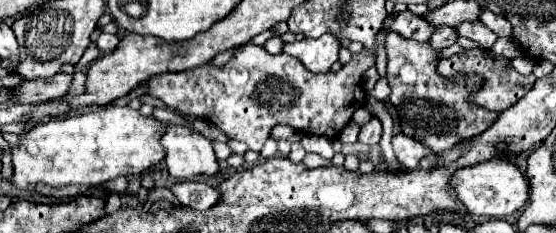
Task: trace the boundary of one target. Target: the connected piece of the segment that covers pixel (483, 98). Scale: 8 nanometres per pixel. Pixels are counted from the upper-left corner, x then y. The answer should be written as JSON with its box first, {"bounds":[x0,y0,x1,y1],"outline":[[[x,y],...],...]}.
{"bounds":[439,49,535,113],"outline":[[[471,49],[471,51],[465,51],[463,55],[453,55],[453,57],[443,59],[443,61],[439,63],[439,73],[441,73],[441,75],[453,77],[453,75],[457,75],[457,73],[461,73],[461,71],[477,73],[477,75],[485,77],[485,85],[483,85],[481,91],[475,93],[473,101],[475,101],[477,105],[481,105],[481,107],[485,107],[485,109],[489,109],[489,111],[497,111],[497,113],[505,111],[505,109],[511,107],[511,105],[515,105],[515,103],[533,87],[533,83],[535,83],[535,75],[533,75],[533,73],[531,73],[531,75],[521,75],[521,73],[517,73],[517,71],[513,69],[513,65],[511,65],[509,59],[505,59],[503,55],[495,55],[495,53],[491,55],[491,51],[487,51],[487,49]]]}

